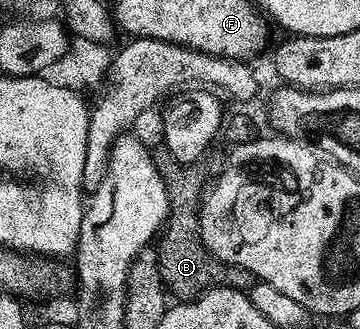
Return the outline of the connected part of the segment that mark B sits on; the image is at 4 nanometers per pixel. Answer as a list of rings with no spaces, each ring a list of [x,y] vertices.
[[[159,147],[158,150],[155,148],[152,156],[159,170],[164,171],[164,180],[170,195],[170,216],[161,230],[160,240],[156,245],[163,286],[168,290],[174,285],[170,293],[178,289],[174,295],[178,299],[183,293],[194,293],[197,297],[201,297],[202,285],[210,285],[213,289],[225,287],[250,291],[250,288],[256,285],[254,273],[242,269],[239,265],[228,265],[224,261],[219,261],[206,250],[206,244],[202,241],[202,234],[198,231],[200,212],[198,200],[204,184],[202,185],[202,173],[197,169],[199,166],[179,161],[165,147]]]

